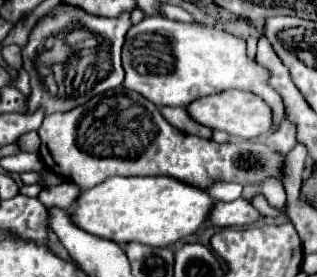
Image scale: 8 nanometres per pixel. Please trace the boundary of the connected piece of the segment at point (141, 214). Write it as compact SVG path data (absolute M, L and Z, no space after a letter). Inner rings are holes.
M113 177L89 191L83 191L75 207L71 209L71 215L73 215L73 221L87 233L103 239L111 239L119 245L137 241L151 247L167 247L181 241L183 237L195 235L197 229L209 221L209 213L213 205L215 203L205 189L185 185L173 177Z

